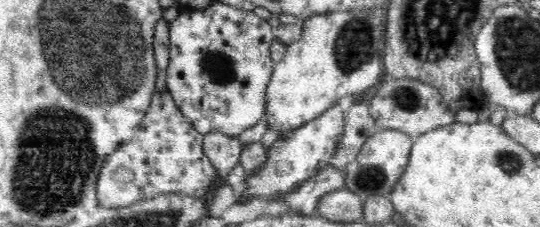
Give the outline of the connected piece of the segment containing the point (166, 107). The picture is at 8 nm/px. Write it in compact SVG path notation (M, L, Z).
M155 88L150 107L143 114L142 123L137 131L133 138L129 141L123 140L115 151L106 157L106 163L103 164L96 182L96 198L100 206L117 209L131 206L139 200L151 200L152 197L175 193L185 193L186 196L198 197L205 202L213 198L223 178L219 176L219 171L211 160L205 156L204 134L195 131L192 122L178 109L167 88L163 90Z

